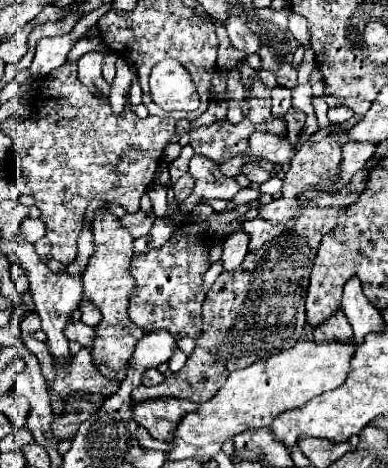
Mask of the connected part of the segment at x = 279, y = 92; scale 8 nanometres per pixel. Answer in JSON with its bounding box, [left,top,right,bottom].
[272,86,292,116]

